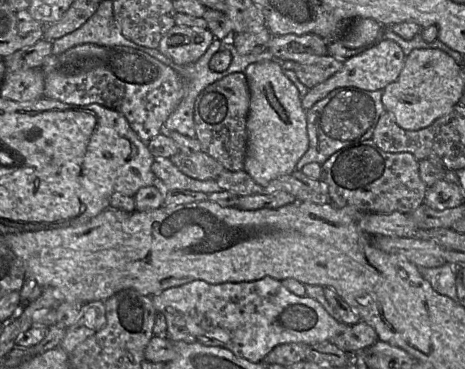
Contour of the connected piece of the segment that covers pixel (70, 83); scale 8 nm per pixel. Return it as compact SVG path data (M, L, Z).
M80 44L48 57L41 67L45 77L44 97L64 103L87 106L99 104L121 113L139 138L148 143L163 131L163 125L184 96L184 82L170 66L149 54L127 46Z

